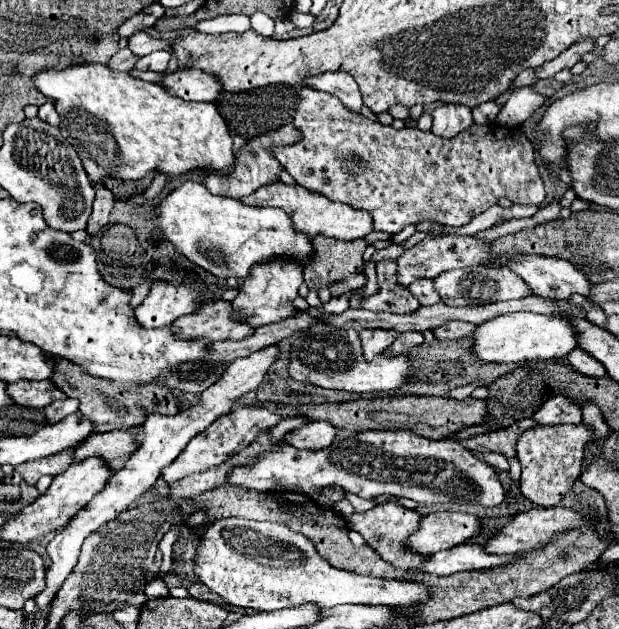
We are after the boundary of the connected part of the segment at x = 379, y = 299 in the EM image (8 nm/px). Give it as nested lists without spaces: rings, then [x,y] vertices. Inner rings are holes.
[[[396,260],[376,262],[380,292],[364,298],[362,308],[372,312],[392,312],[392,314],[412,314],[420,308],[420,302],[404,288],[396,284]]]

